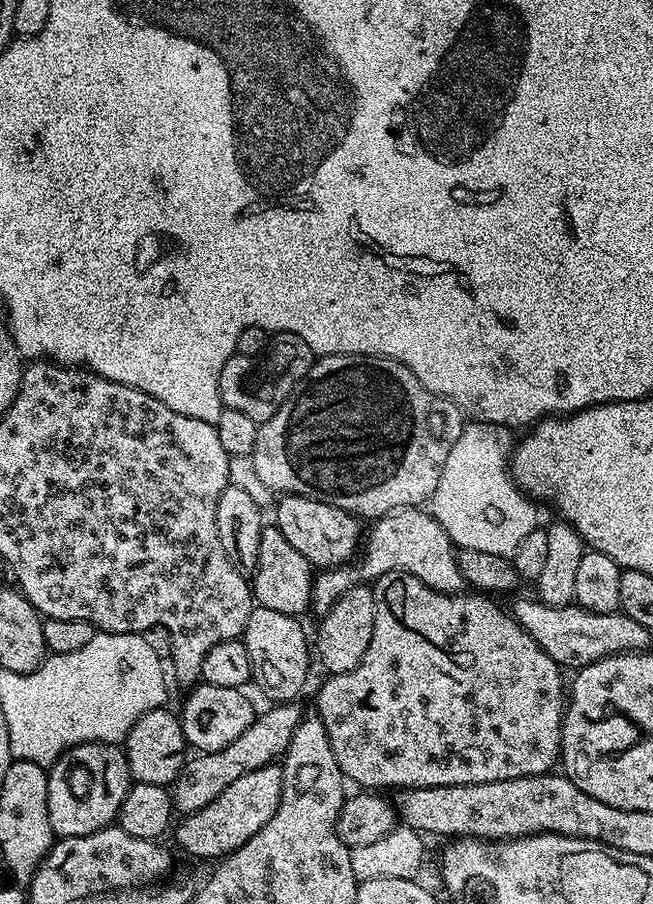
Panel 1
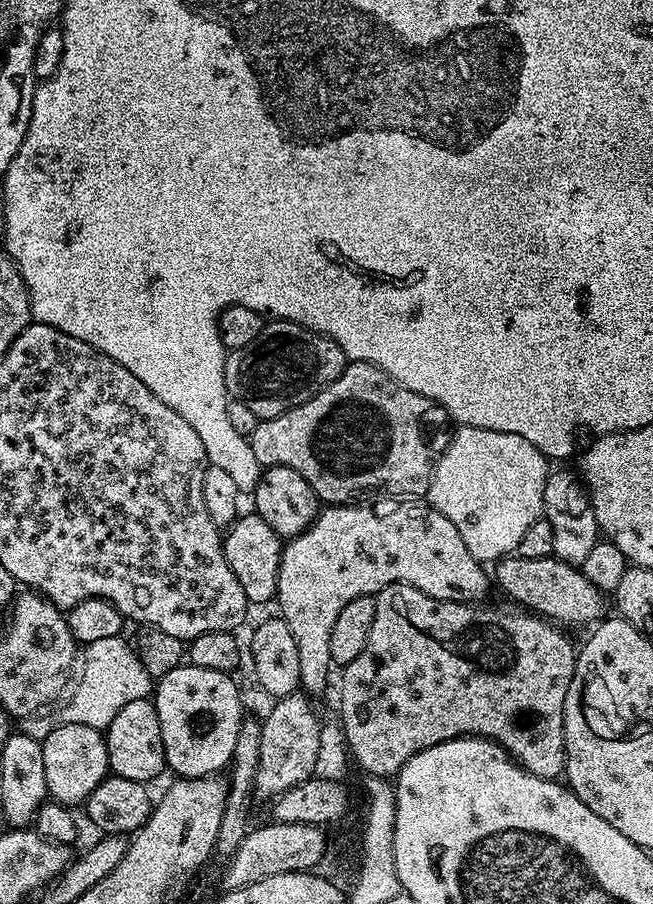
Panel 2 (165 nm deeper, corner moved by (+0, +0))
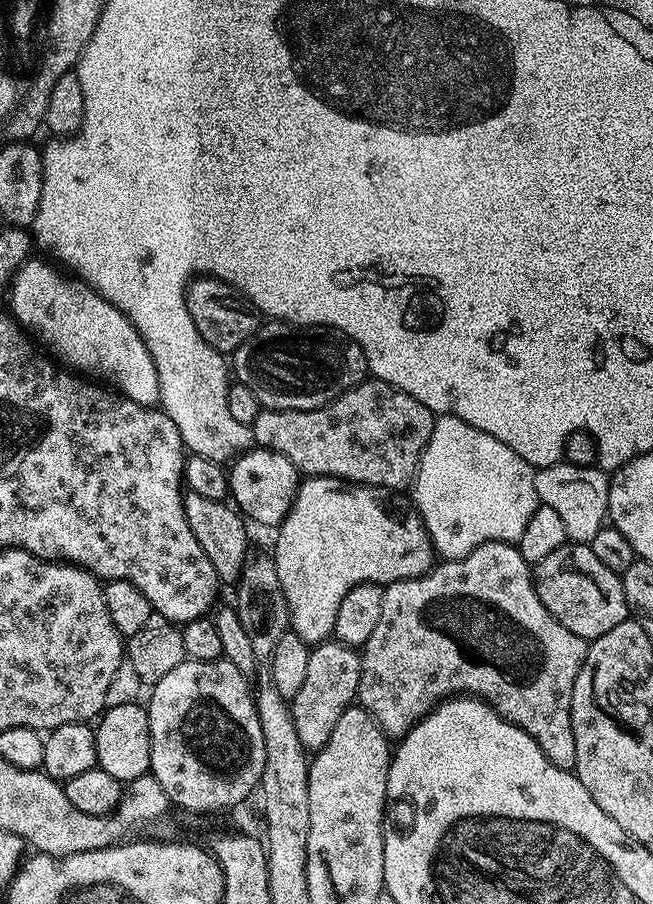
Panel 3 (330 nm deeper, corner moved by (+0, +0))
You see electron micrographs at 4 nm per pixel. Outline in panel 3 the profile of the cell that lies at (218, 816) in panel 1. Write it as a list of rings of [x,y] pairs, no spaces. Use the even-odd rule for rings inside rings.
[[[329,638],[311,649],[302,690],[290,697],[294,730],[298,730],[298,738],[304,749],[319,750],[328,741],[338,718],[342,718],[347,708],[353,707],[359,681],[360,652],[357,649],[335,638]]]

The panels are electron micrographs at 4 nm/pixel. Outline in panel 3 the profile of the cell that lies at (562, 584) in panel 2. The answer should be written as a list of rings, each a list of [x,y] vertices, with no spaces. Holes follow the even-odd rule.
[[[569,542],[558,546],[542,562],[534,565],[532,584],[536,587],[542,606],[550,610],[570,634],[589,642],[597,640],[606,630],[614,630],[624,620],[629,619],[628,603],[624,593],[621,573],[610,570],[594,555],[591,543]]]

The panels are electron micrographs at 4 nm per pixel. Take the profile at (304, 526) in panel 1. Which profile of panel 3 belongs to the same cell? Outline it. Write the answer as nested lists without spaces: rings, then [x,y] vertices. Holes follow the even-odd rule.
[[[253,446],[231,461],[227,473],[231,503],[249,521],[252,519],[256,524],[265,524],[266,527],[272,528],[271,530],[279,529],[292,508],[296,490],[302,479],[301,473],[296,471],[294,462],[269,448]]]

